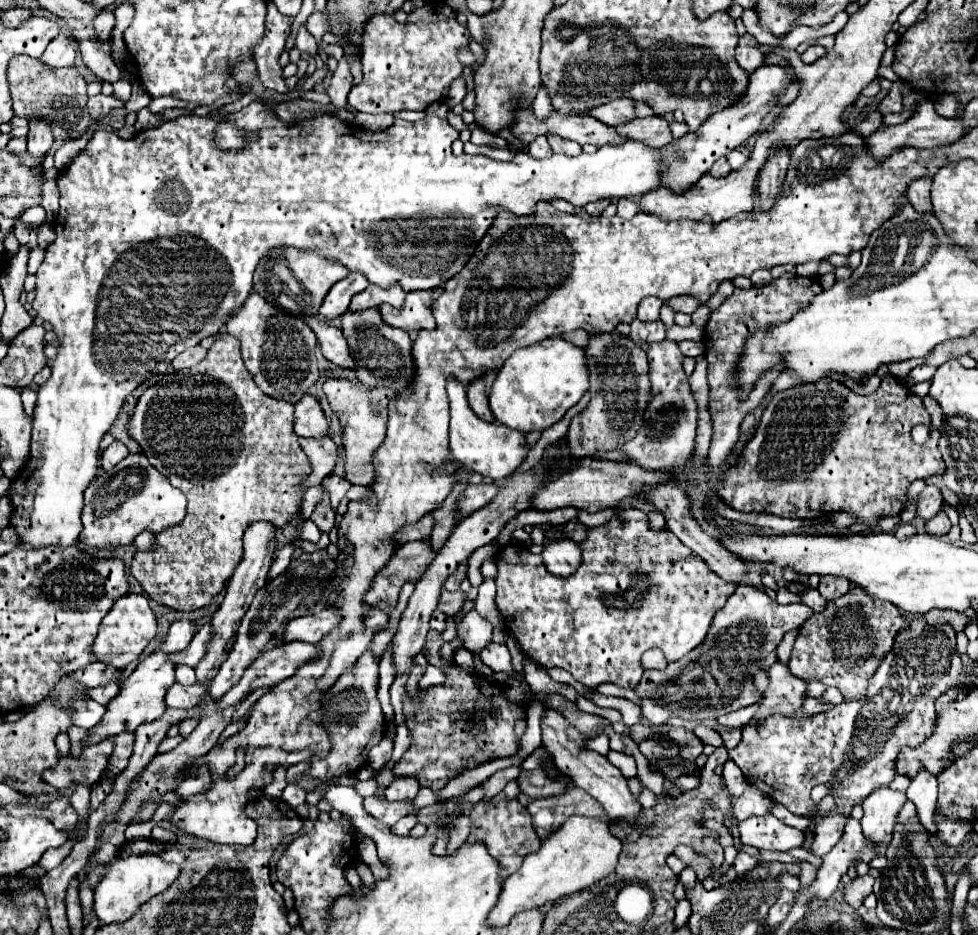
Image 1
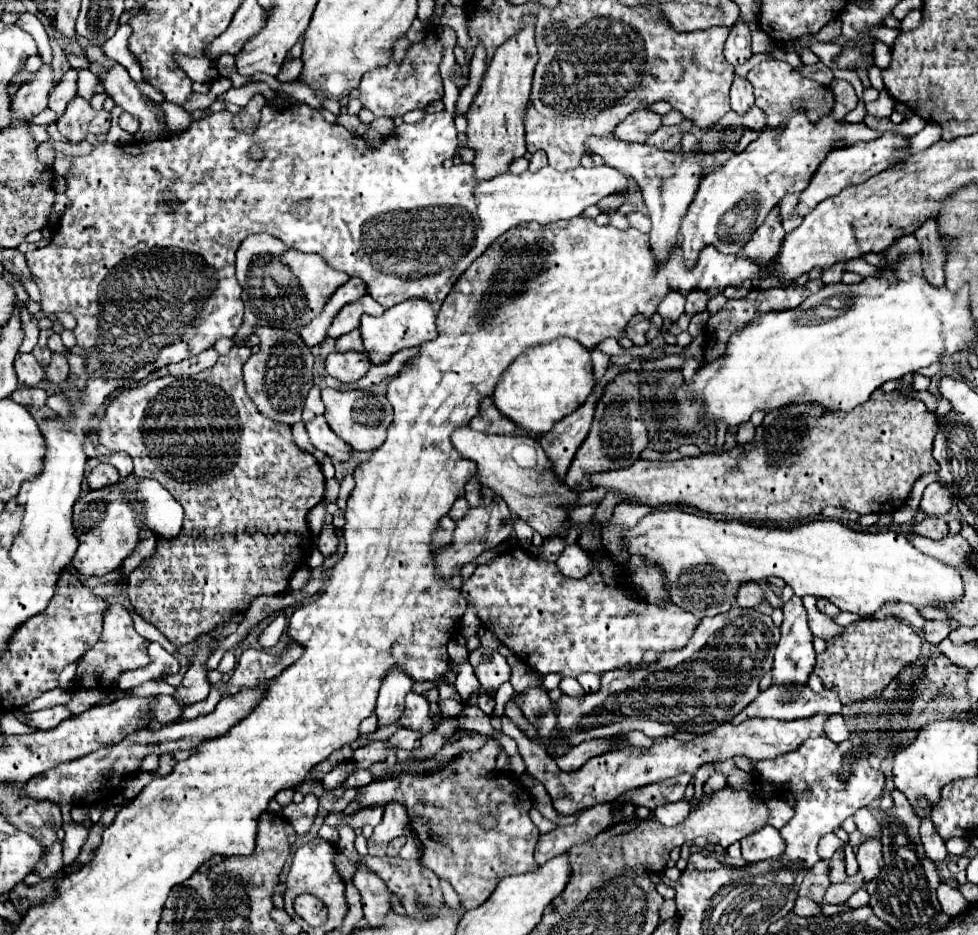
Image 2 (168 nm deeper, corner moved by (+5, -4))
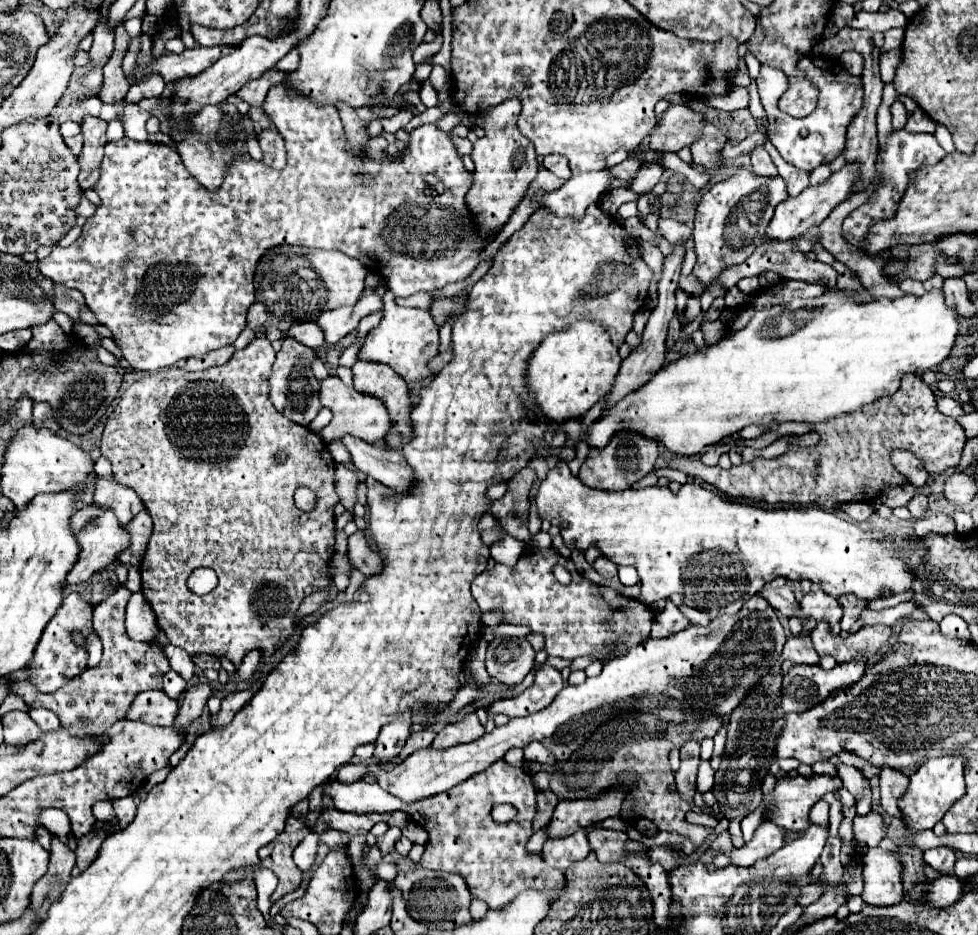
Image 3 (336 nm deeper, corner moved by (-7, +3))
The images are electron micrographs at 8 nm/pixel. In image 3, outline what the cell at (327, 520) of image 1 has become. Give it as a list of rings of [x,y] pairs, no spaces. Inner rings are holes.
[[[356,532],[354,536],[350,536],[350,540],[348,540],[348,558],[352,560],[352,564],[364,576],[368,576],[368,574],[372,576],[372,574],[380,572],[380,566],[384,566],[382,556],[378,552],[370,550],[362,532]]]

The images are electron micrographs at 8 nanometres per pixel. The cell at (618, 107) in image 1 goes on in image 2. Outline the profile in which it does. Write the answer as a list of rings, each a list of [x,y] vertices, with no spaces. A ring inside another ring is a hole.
[[[640,109],[630,113],[616,129],[614,137],[630,143],[644,143],[644,137],[660,127],[660,115],[650,109]]]

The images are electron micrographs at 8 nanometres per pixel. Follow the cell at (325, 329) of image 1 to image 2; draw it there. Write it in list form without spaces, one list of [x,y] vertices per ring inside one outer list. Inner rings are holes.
[[[332,351],[326,361],[326,371],[342,381],[342,383],[354,383],[358,381],[370,367],[370,359],[366,353],[358,353],[358,351],[346,351],[346,353],[340,353],[340,351]]]

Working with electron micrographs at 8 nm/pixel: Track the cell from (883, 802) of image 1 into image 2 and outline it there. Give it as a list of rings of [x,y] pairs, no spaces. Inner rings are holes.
[[[866,837],[864,843],[860,845],[858,853],[856,853],[856,859],[860,865],[860,873],[864,873],[866,881],[876,877],[880,873],[880,869],[884,867],[880,839],[878,837]]]

